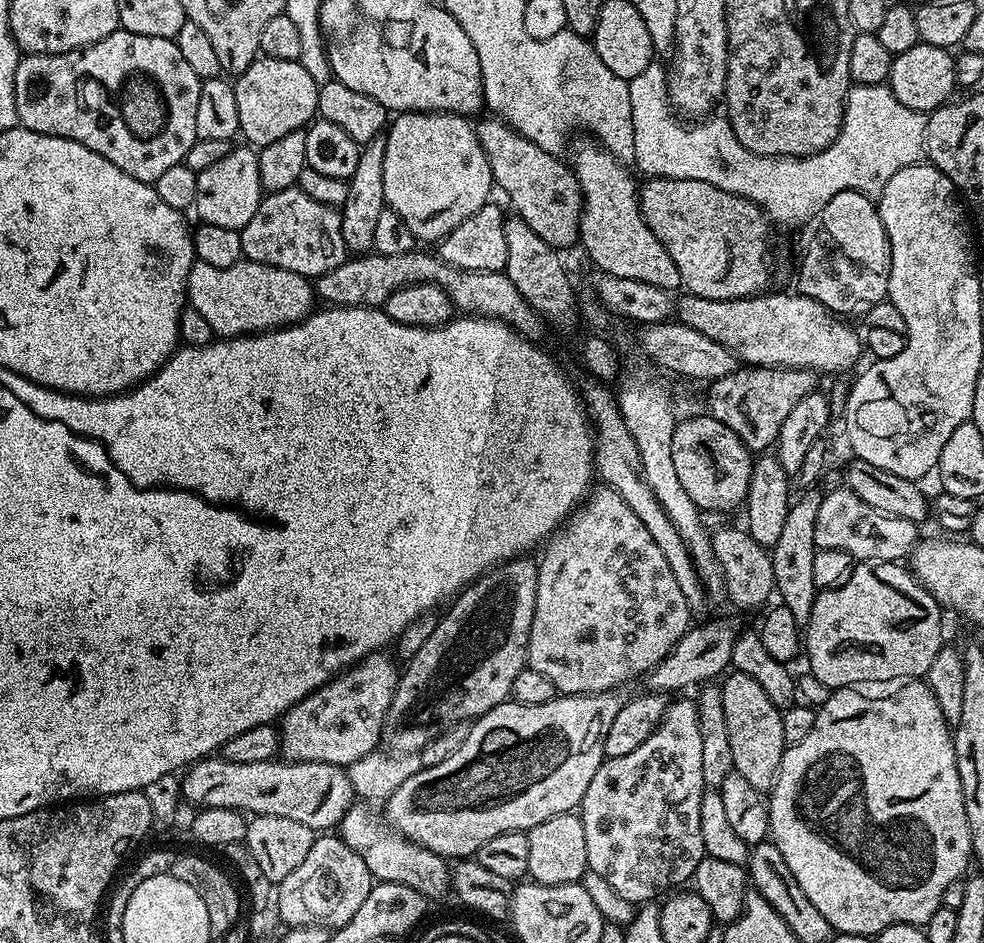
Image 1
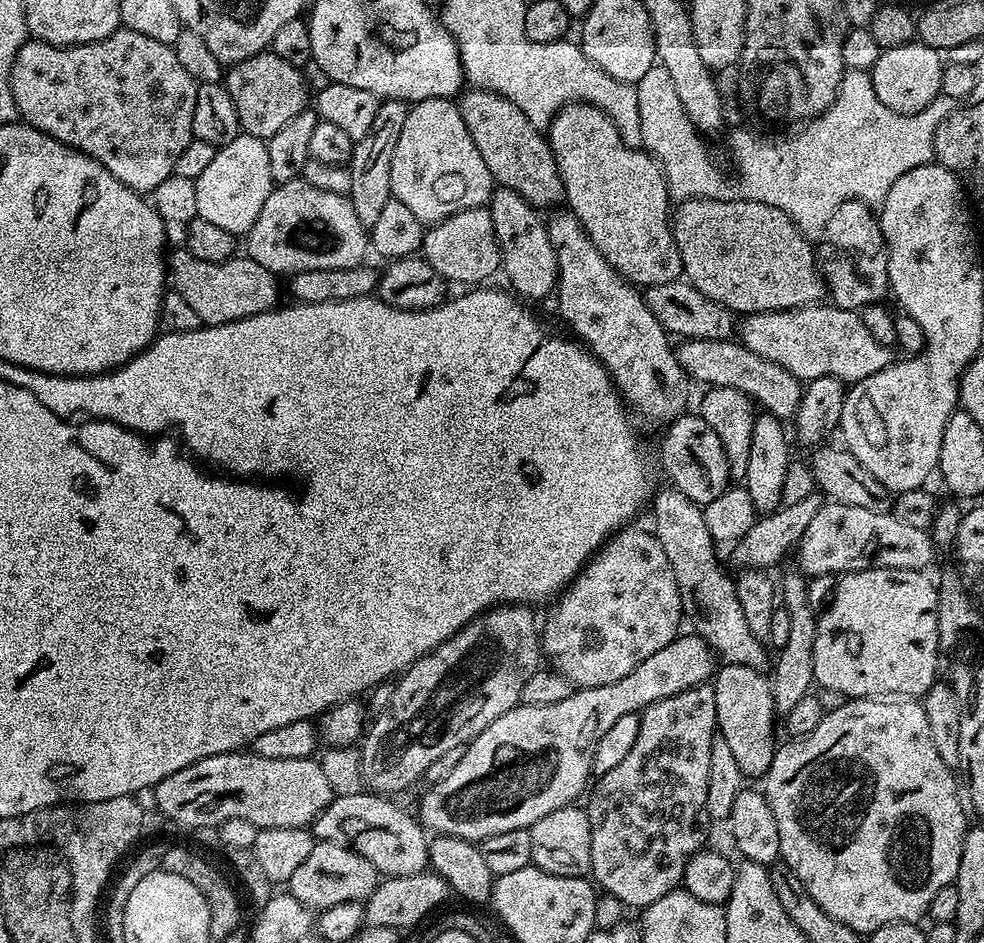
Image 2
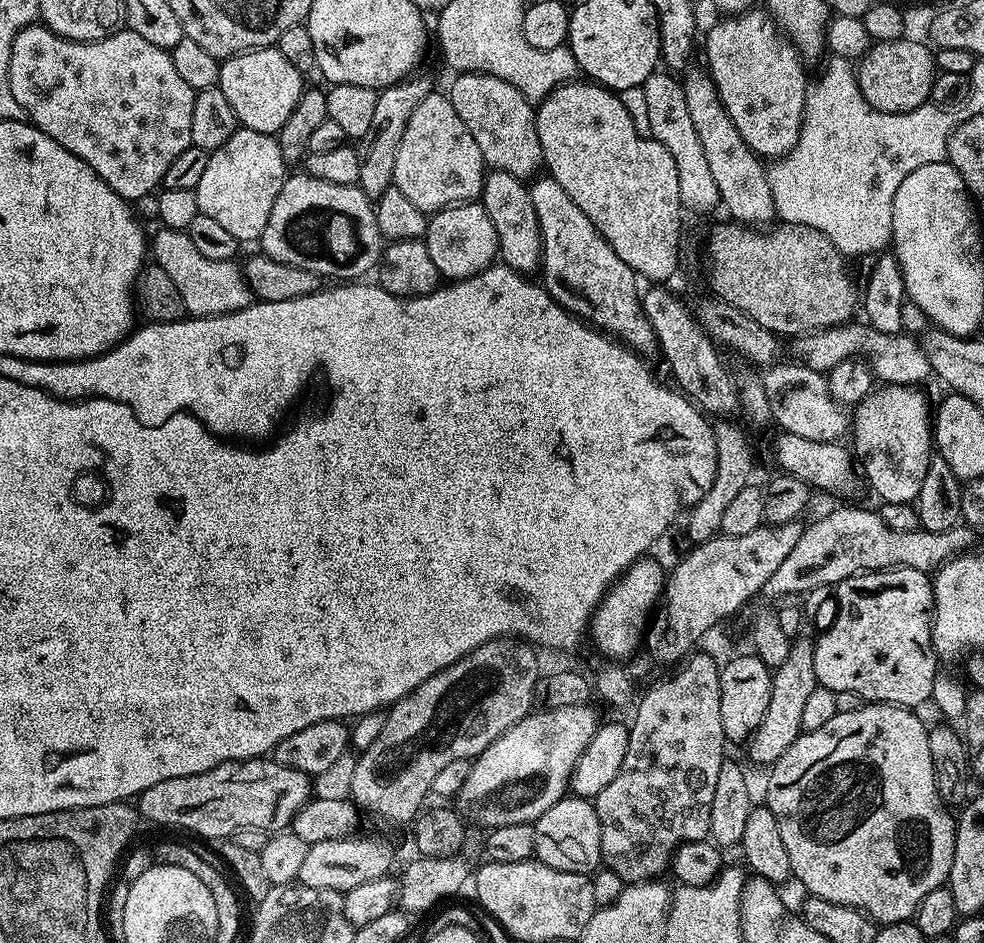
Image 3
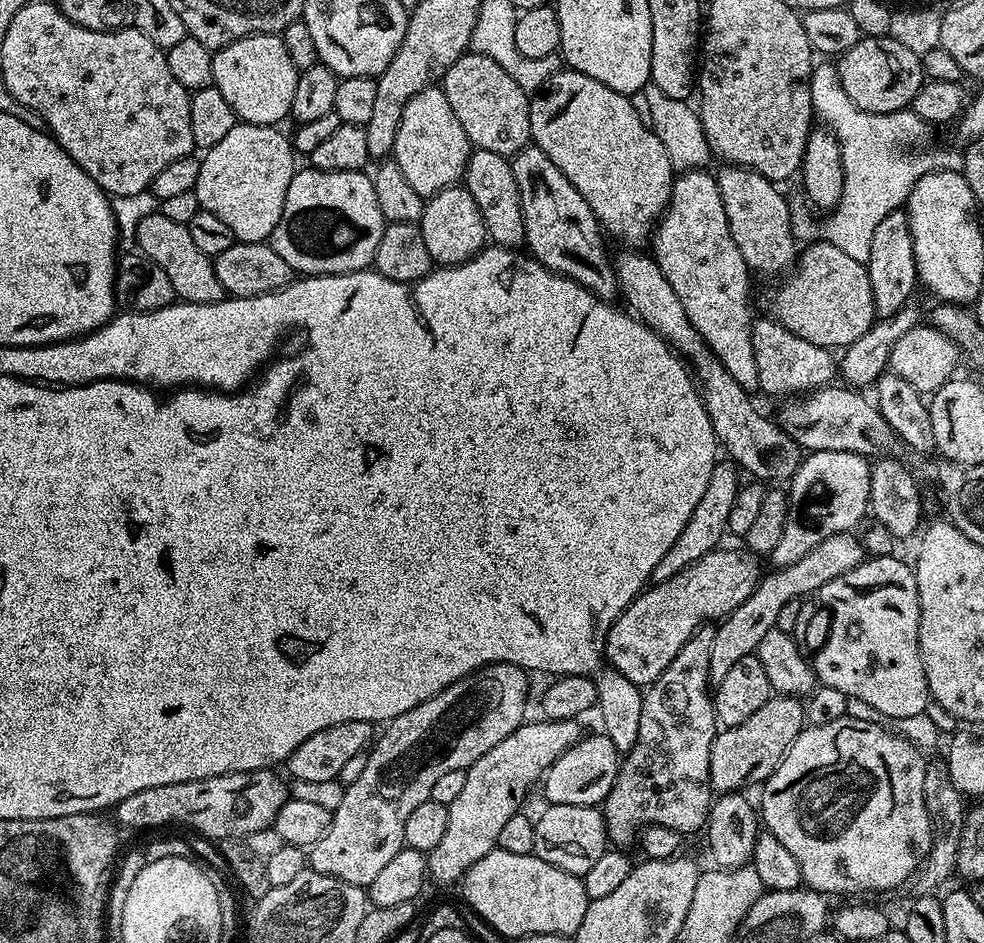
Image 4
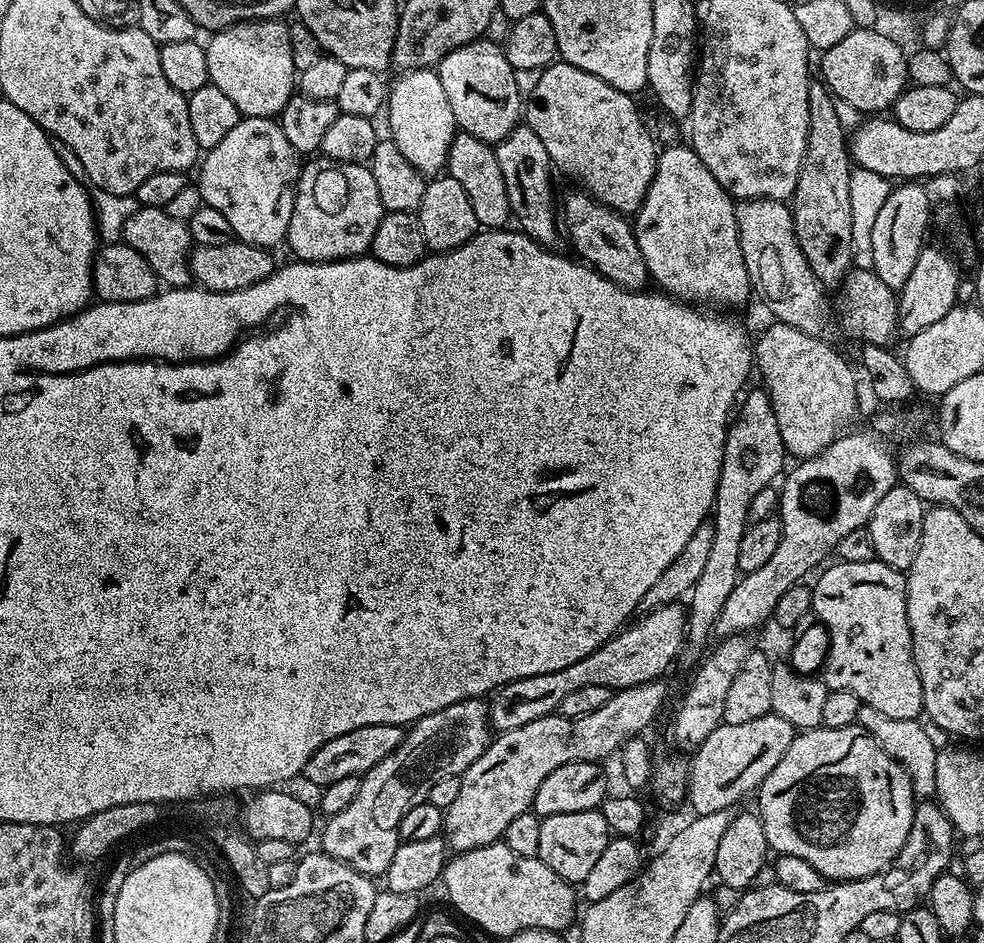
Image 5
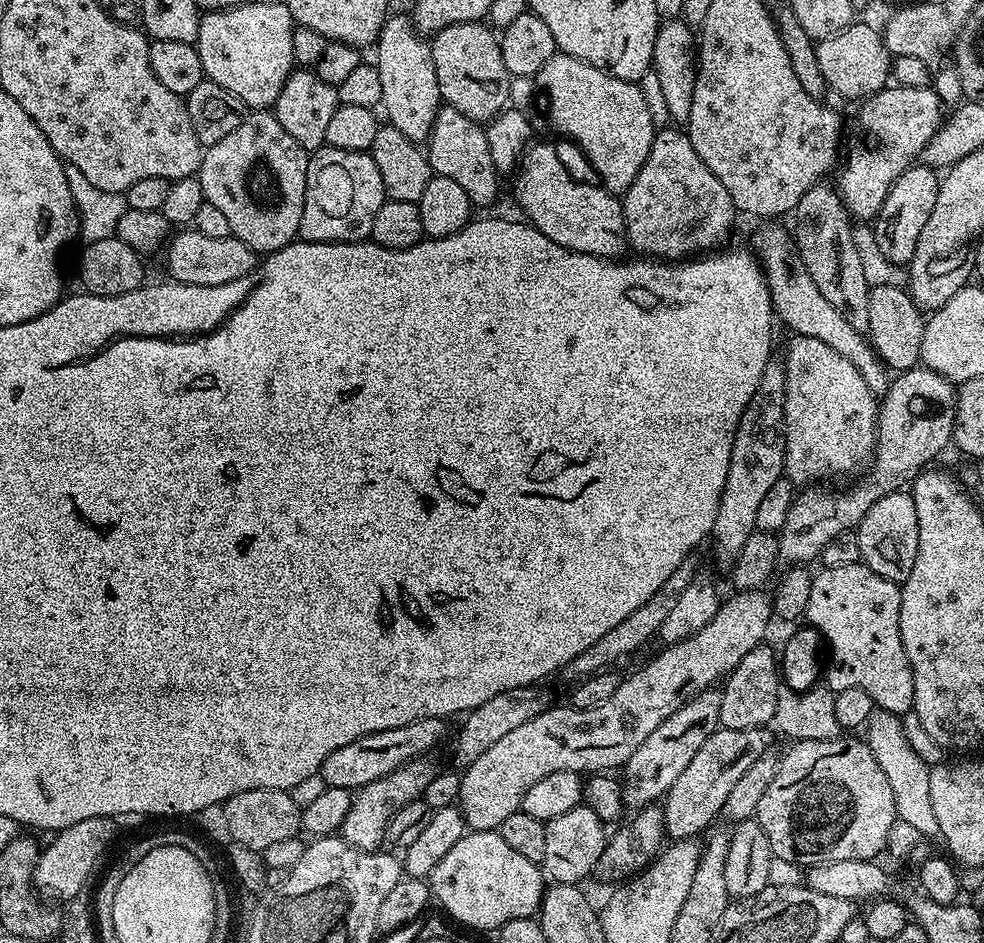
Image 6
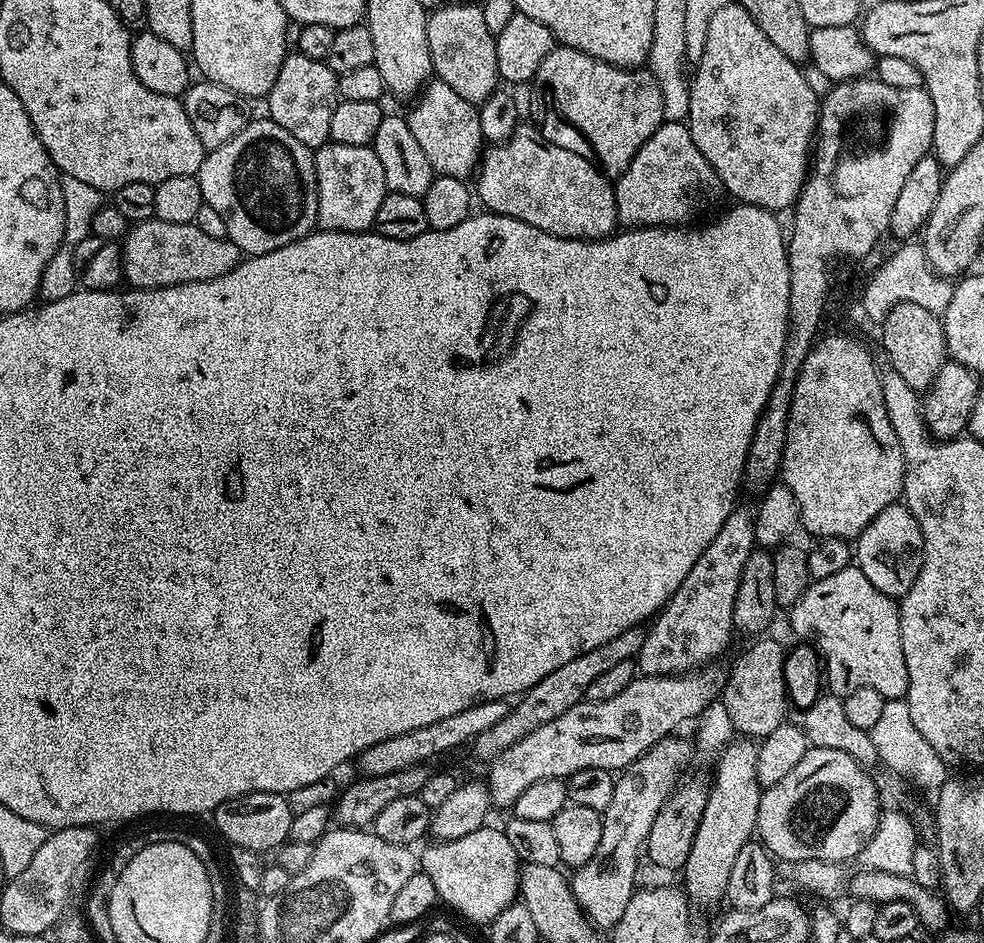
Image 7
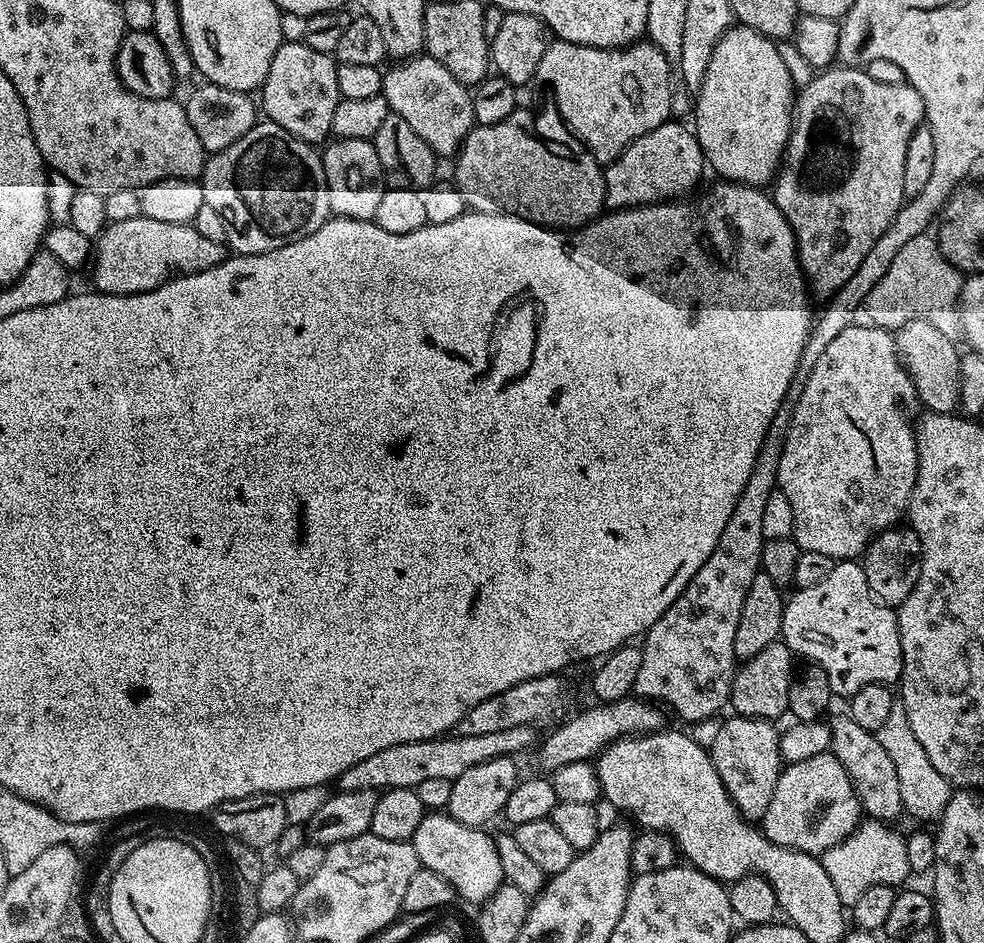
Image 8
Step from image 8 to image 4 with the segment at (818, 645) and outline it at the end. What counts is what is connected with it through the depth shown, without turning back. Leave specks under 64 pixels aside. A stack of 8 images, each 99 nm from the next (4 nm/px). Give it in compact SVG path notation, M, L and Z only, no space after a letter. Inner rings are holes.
M872 556L820 588L818 600L832 612L832 629L814 656L820 684L862 698L889 721L922 714L930 704L918 642L918 582L913 565L898 556Z

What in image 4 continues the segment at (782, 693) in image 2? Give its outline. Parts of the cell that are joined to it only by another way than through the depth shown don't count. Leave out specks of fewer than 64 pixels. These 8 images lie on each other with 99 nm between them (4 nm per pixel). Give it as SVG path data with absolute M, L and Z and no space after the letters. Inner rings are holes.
M773 694L761 708L750 714L750 718L746 718L746 722L717 731L710 752L713 793L744 792L751 784L763 785L805 726L804 704L794 696Z

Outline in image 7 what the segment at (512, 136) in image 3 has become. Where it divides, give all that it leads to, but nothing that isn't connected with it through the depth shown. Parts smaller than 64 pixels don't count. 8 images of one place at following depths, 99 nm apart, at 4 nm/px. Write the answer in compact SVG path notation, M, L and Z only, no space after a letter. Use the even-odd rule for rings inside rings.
M448 4L428 13L426 42L430 42L430 58L435 79L446 82L466 102L479 105L501 83L498 70L496 38L486 27L482 7L476 4Z

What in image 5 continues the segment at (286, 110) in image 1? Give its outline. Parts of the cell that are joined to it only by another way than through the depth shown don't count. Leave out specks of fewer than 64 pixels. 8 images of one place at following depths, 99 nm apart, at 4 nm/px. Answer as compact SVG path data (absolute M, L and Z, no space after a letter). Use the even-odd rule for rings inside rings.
M280 18L242 20L209 36L212 37L206 40L206 66L210 83L230 97L241 117L279 117L298 84L294 57L290 54L288 24Z

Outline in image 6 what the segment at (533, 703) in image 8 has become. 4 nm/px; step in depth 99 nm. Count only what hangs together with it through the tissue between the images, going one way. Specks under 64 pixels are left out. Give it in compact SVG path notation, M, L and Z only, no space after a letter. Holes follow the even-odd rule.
M439 716L410 722L394 730L378 730L374 734L366 734L346 746L341 746L339 750L334 750L334 754L330 754L330 758L326 758L326 762L320 767L318 775L323 778L327 787L362 789L378 778L386 778L386 774L398 770L406 762L428 754L432 743L447 730L448 724L445 717Z

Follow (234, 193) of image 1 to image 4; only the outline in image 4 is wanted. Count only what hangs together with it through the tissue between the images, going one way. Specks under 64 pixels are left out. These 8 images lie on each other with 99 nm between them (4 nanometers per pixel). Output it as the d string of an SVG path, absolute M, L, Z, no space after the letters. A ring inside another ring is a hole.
M238 122L218 146L207 149L200 160L198 182L194 189L201 209L215 214L230 226L239 242L265 243L271 237L282 206L286 206L286 190L298 170L297 153L291 139L271 124Z

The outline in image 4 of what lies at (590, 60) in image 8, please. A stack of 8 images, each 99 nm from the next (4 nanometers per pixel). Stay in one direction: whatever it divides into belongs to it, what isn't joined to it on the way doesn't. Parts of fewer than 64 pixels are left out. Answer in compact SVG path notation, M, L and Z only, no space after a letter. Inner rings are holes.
M561 70L555 72L545 82L543 88L529 99L528 109L530 110L531 143L540 148L542 154L546 154L546 158L550 158L550 162L554 162L554 166L558 166L558 170L562 170L562 174L566 174L566 178L570 178L570 186L574 186L574 190L578 190L578 194L582 194L582 198L586 198L586 206L590 206L590 210L596 215L601 229L611 239L613 236L614 239L621 240L624 243L621 245L627 246L629 249L643 249L649 243L656 225L660 223L660 218L664 215L665 208L668 207L668 199L672 193L674 169L670 162L670 154L666 154L666 146L662 146L662 142L652 131L649 121L638 118L638 110L634 110L631 99L623 96L620 92L610 90L610 86L602 86L602 82L594 82L594 78L586 78L586 74Z

